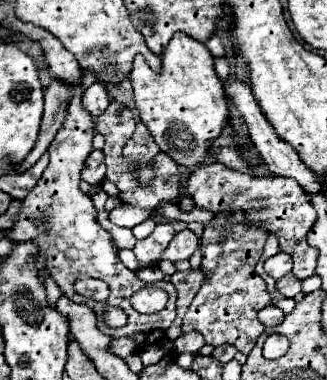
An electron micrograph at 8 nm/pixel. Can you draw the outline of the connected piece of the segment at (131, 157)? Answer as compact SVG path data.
M137 120L135 134L123 146L123 158L133 166L133 174L137 176L141 186L149 186L153 182L153 178L155 178L153 160L159 152L161 150L157 148L147 126L141 120Z

